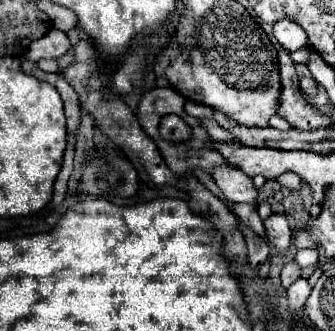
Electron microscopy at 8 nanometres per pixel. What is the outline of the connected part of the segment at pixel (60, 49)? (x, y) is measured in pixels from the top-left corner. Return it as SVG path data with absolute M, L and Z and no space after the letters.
M49 30L43 38L35 40L31 46L29 46L29 52L25 54L27 60L31 62L39 62L41 58L61 58L67 54L69 50L69 38L65 32L61 30Z

